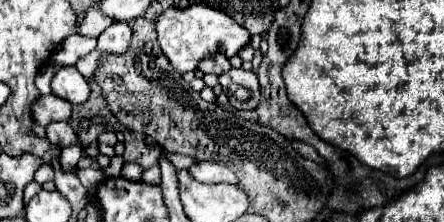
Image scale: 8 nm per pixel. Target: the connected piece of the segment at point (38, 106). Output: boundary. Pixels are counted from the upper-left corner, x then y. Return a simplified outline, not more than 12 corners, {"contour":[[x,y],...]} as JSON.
{"contour":[[41,94],[31,104],[31,120],[45,124],[69,120],[71,102]]}

